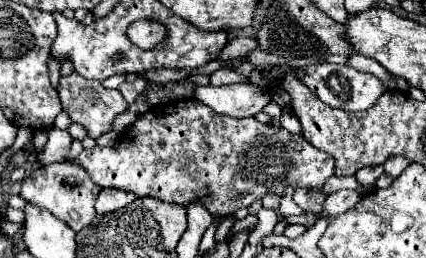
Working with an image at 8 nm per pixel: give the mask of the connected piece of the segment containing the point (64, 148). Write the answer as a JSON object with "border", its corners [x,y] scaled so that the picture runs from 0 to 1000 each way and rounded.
{"border":[[[120,496],[115,504],[115,543],[106,558],[101,597],[92,605],[92,628],[96,636],[129,636],[129,628],[153,620],[157,589],[167,574],[167,550],[171,550],[171,535],[162,527],[162,512],[138,504],[138,496]]]}

